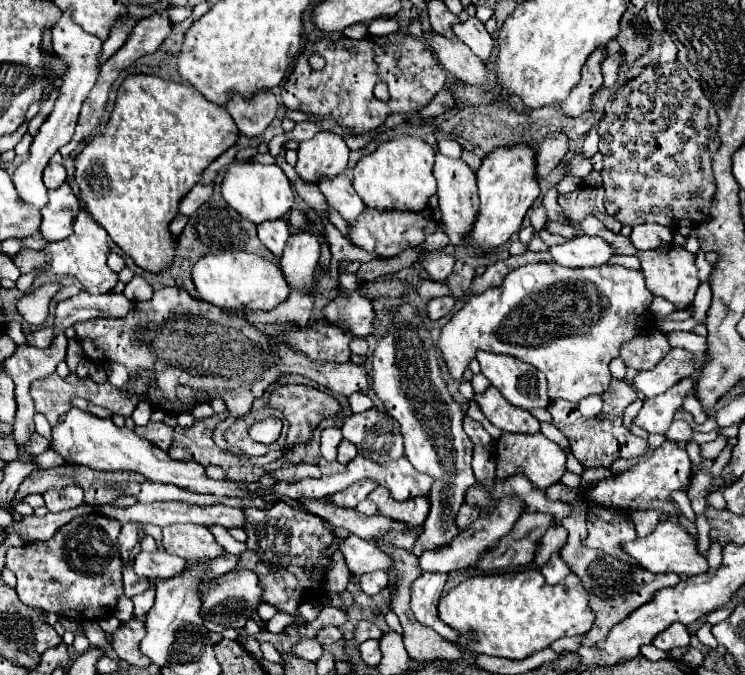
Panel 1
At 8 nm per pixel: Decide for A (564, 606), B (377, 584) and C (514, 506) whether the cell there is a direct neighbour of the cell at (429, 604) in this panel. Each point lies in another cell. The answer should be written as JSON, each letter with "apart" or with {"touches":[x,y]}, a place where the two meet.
{"A":{"touches":[443,621]},"B":"apart","C":{"touches":[434,572]}}

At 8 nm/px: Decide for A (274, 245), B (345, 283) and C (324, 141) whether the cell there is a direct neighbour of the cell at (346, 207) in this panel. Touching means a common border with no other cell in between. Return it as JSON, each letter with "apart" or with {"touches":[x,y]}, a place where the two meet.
{"A":"apart","B":"apart","C":{"touches":[327,176]}}

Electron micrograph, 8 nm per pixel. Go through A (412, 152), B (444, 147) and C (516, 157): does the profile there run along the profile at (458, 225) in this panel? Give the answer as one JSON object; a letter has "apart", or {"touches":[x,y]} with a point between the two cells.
{"A":{"touches":[434,174]},"B":{"touches":[448,155]},"C":{"touches":[478,207]}}

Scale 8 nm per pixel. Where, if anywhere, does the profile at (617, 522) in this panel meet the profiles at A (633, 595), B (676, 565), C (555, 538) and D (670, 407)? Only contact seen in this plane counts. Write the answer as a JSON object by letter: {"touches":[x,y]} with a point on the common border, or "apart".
{"A":{"touches":[607,553]},"B":{"touches":[626,552]},"C":"apart","D":"apart"}

